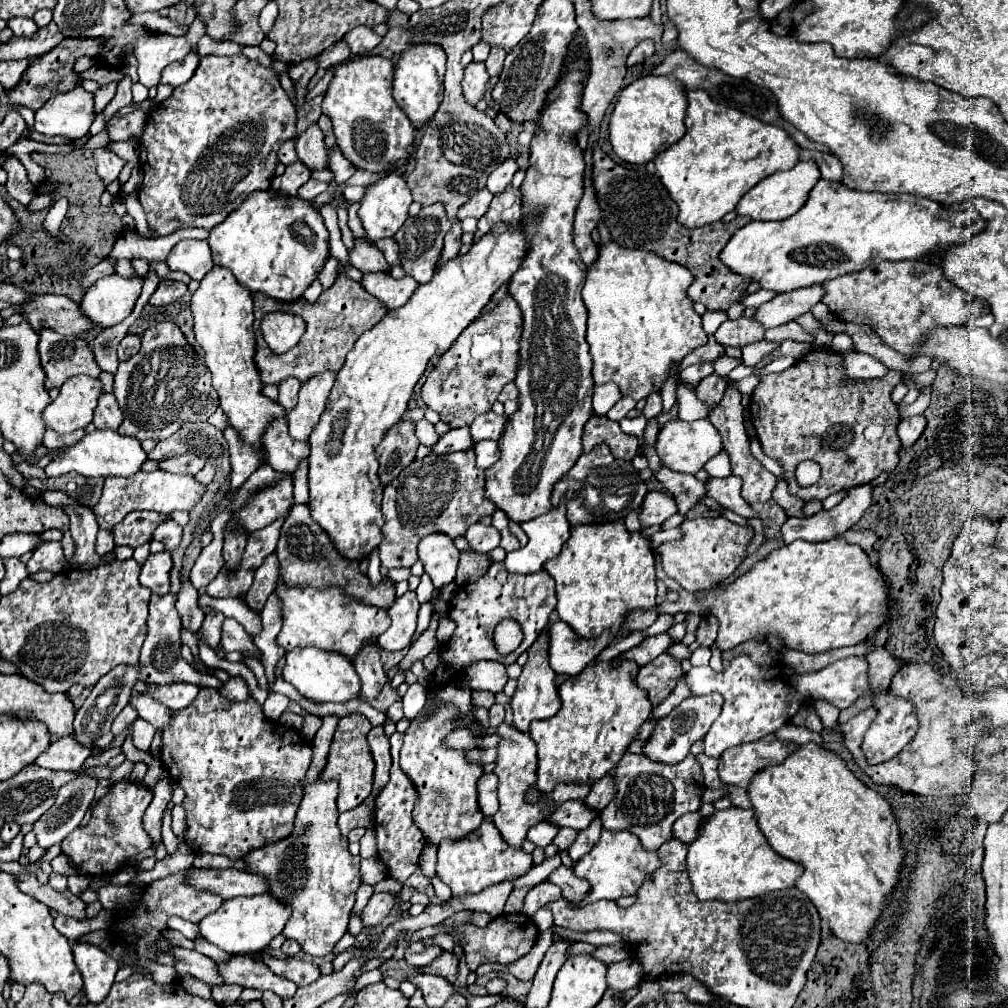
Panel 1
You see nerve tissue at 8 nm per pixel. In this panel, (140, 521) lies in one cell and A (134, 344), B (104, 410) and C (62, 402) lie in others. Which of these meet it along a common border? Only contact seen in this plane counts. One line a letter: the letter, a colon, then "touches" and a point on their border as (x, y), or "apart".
A: apart
B: apart
C: apart

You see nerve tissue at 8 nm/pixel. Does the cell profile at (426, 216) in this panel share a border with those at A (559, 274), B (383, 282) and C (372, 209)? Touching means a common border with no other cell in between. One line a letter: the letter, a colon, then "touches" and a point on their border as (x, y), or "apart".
A: apart
B: touches (414, 278)
C: touches (401, 225)

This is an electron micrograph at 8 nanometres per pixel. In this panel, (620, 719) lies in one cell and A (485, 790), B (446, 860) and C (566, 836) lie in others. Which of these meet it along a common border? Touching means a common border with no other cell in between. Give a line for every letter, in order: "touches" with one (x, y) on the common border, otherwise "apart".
A: apart
B: apart
C: apart

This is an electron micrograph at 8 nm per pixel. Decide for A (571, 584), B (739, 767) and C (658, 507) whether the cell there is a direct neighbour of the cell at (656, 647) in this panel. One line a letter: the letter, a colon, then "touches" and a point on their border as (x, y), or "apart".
A: apart
B: apart
C: apart

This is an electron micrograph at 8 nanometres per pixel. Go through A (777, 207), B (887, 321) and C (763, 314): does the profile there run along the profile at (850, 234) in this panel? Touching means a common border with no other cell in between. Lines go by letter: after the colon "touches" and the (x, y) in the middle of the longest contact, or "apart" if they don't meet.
A: touches (793, 213)
B: touches (878, 262)
C: touches (796, 289)

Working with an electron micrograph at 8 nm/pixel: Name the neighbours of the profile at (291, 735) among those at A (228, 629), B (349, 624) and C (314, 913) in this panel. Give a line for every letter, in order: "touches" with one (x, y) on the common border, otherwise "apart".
A: apart
B: apart
C: touches (289, 833)

